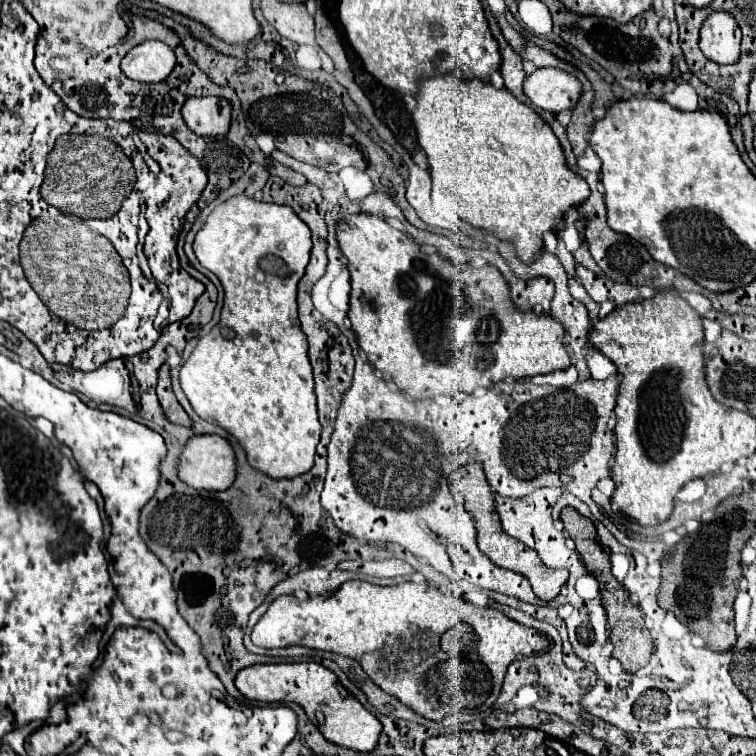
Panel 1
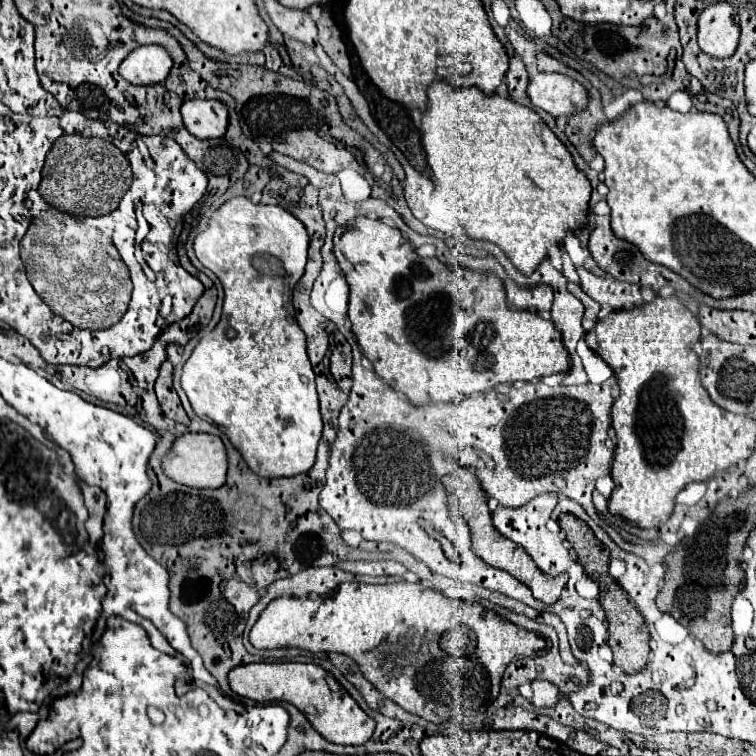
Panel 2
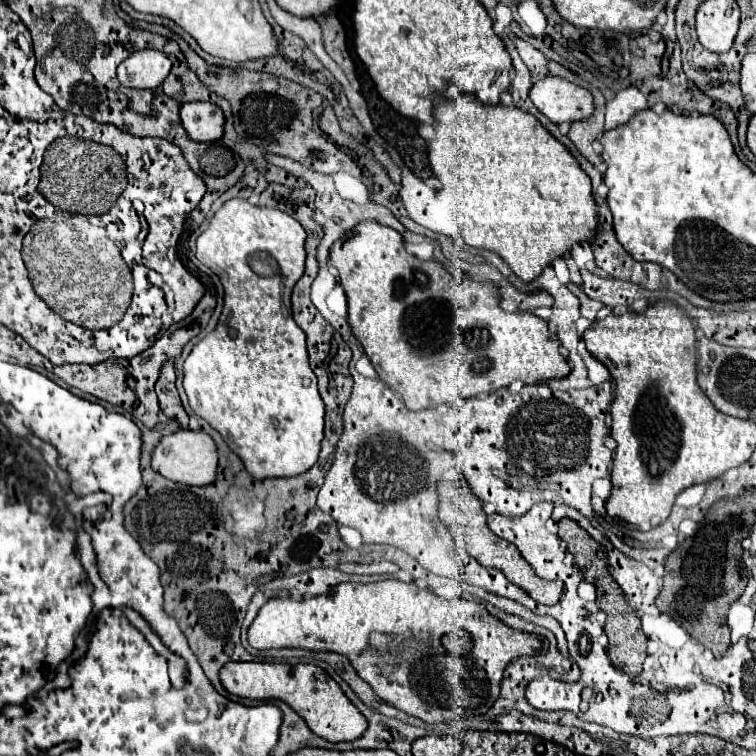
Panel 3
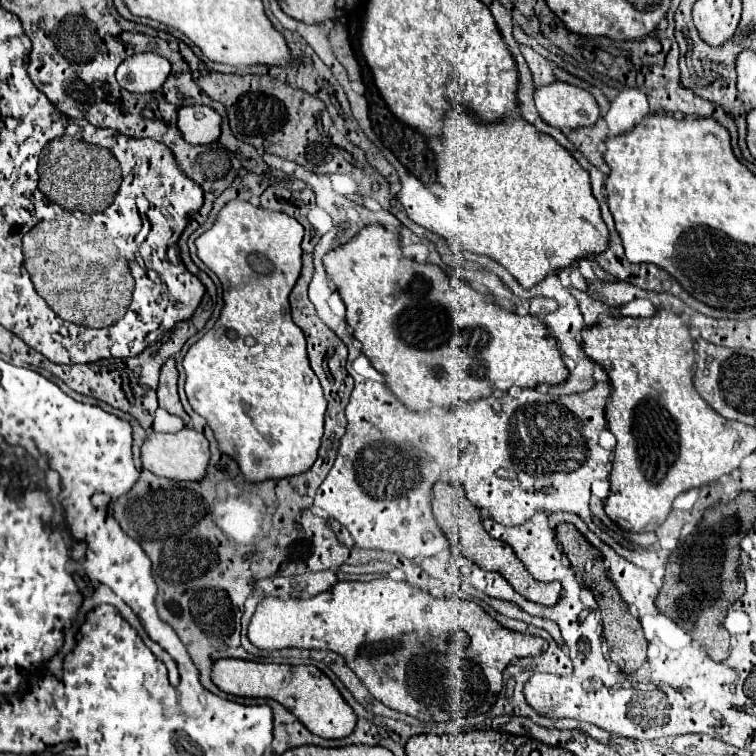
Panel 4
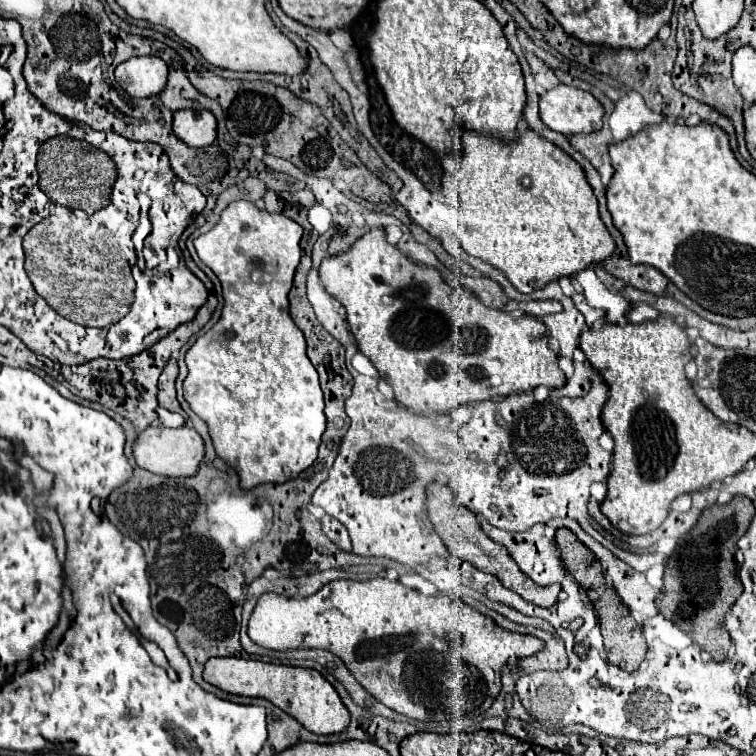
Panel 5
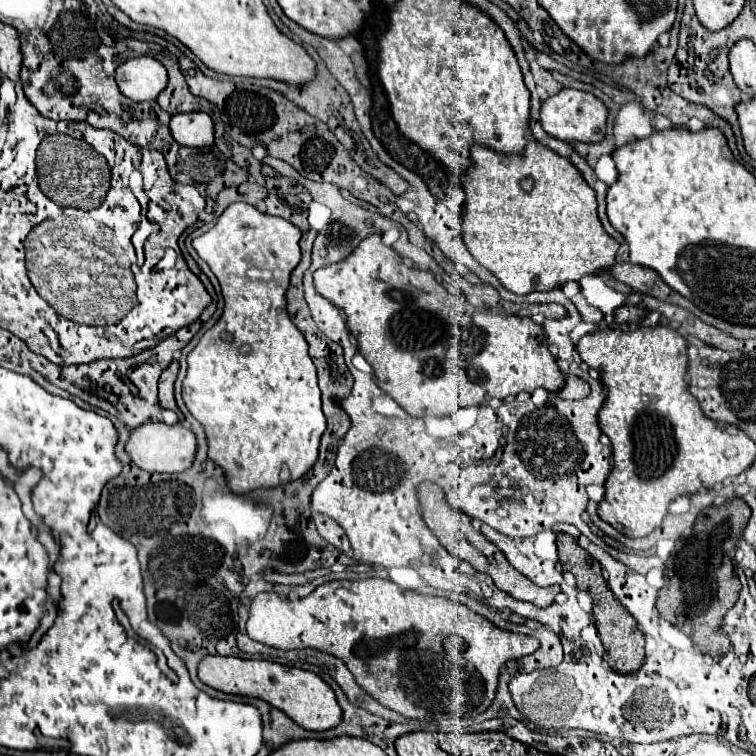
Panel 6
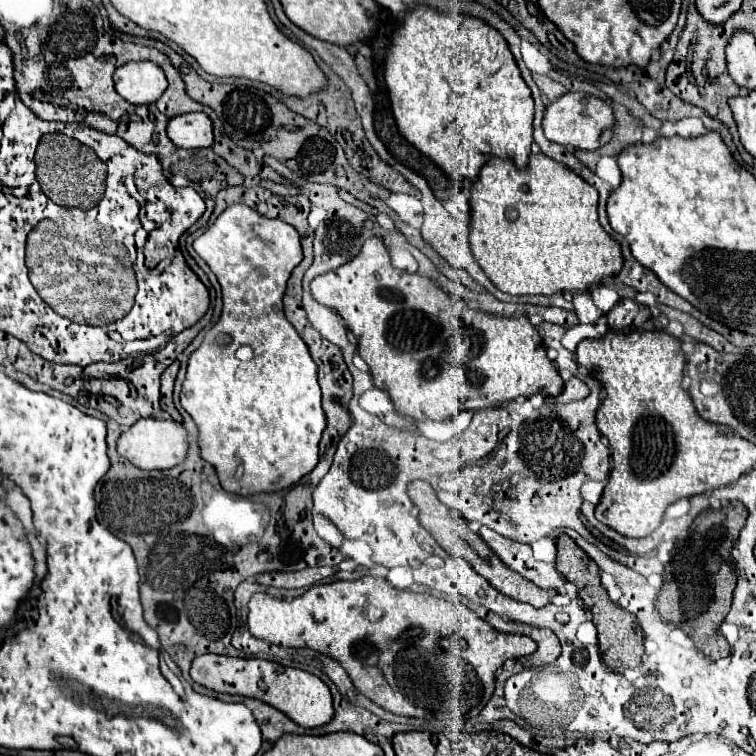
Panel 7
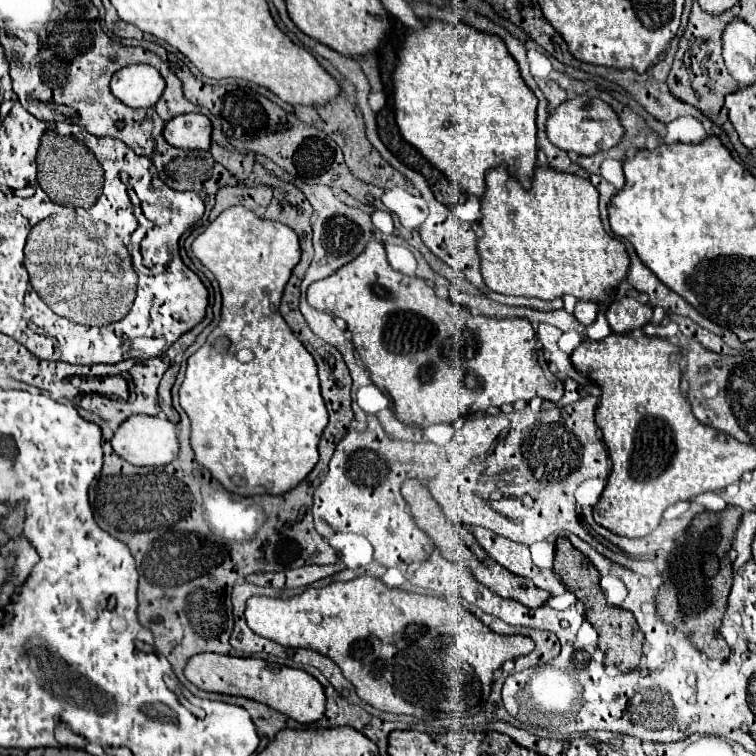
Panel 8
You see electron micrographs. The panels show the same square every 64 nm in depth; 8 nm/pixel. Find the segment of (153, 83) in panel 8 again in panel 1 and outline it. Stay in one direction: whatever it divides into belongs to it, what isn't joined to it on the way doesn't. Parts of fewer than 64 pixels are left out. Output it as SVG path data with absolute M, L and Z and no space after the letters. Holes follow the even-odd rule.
M148 40L134 46L122 60L122 70L138 82L162 82L176 66L174 50L158 40Z

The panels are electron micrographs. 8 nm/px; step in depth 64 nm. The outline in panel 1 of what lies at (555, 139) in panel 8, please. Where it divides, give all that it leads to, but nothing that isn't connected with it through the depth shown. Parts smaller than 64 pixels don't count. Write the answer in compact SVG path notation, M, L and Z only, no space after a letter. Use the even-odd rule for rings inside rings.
M538 68L524 80L524 94L532 100L532 104L554 114L570 110L580 92L582 86L578 78L560 68Z

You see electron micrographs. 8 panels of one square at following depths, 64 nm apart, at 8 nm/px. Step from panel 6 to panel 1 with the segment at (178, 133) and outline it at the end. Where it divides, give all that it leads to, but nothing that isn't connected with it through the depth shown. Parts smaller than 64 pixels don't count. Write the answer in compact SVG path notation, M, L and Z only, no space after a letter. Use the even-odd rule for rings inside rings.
M192 96L182 106L184 122L198 136L224 136L230 128L230 114L232 104L214 96Z

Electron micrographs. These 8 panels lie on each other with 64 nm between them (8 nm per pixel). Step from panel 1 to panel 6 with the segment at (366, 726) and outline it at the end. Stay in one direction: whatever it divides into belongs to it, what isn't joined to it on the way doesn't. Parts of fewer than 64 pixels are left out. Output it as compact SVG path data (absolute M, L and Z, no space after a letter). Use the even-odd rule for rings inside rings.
M206 656L198 666L198 678L226 694L254 696L262 698L274 708L288 714L306 730L324 732L336 728L342 720L342 708L336 700L334 690L314 672L304 672L302 668L282 666L270 660L242 660L242 658L224 658L224 656Z

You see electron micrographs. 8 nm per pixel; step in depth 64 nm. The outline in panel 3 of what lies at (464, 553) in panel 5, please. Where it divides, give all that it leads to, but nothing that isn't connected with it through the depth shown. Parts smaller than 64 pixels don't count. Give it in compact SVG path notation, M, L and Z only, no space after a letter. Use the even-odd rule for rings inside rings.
M458 474L458 478L454 482L444 482L444 480L438 482L438 494L440 494L440 508L438 508L440 520L444 520L446 524L456 522L456 524L464 526L466 550L470 556L474 556L482 566L504 572L508 580L512 580L516 586L526 590L540 604L556 604L560 600L564 582L562 580L542 580L540 576L536 576L536 572L530 568L530 564L526 564L524 556L516 548L510 548L510 542L494 536L494 532L490 532L490 528L486 524L486 512L482 510L482 502L478 500L478 496L474 496L470 492L462 474Z

